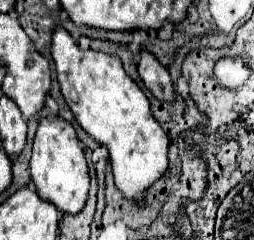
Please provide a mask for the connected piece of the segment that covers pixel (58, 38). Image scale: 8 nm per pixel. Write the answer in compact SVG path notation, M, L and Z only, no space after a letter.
M57 28L51 48L61 94L81 128L109 152L117 190L131 202L143 206L147 190L167 170L169 138L153 118L149 100L141 88L125 74L121 60L95 50L81 50L77 42Z

